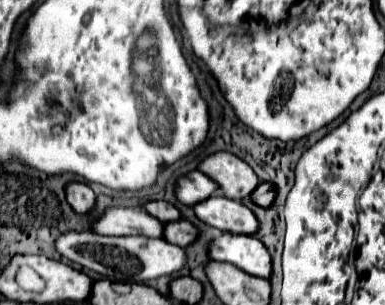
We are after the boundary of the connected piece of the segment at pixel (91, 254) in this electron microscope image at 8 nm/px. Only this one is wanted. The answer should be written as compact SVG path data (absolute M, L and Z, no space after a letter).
M69 231L57 239L57 251L71 263L123 283L145 283L163 275L173 275L187 265L187 255L183 247L177 247L165 239L147 237L105 237L97 233Z

